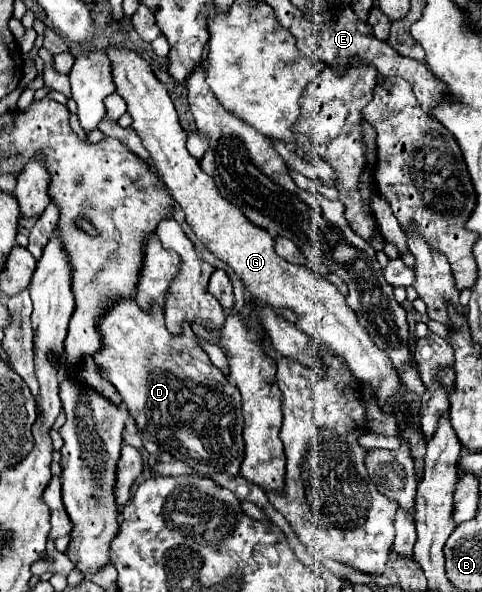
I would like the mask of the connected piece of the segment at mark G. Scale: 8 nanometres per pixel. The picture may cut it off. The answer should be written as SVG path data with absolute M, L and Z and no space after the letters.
M120 45L106 47L106 53L114 69L116 93L126 101L128 113L134 119L132 129L136 129L136 133L142 137L142 143L152 157L152 165L158 169L174 201L186 213L186 223L196 237L244 281L254 299L274 307L294 309L300 317L296 323L298 329L310 337L322 337L334 353L342 355L352 375L360 383L368 383L376 389L378 405L384 407L386 397L398 395L400 377L394 371L394 365L388 361L388 355L374 345L372 337L368 337L368 331L358 323L356 313L346 305L344 295L336 293L332 283L324 281L308 267L286 263L274 251L274 237L266 229L248 221L236 205L220 195L214 177L206 175L200 167L200 161L188 153L186 131L180 127L170 95L156 79L152 67L138 53Z

